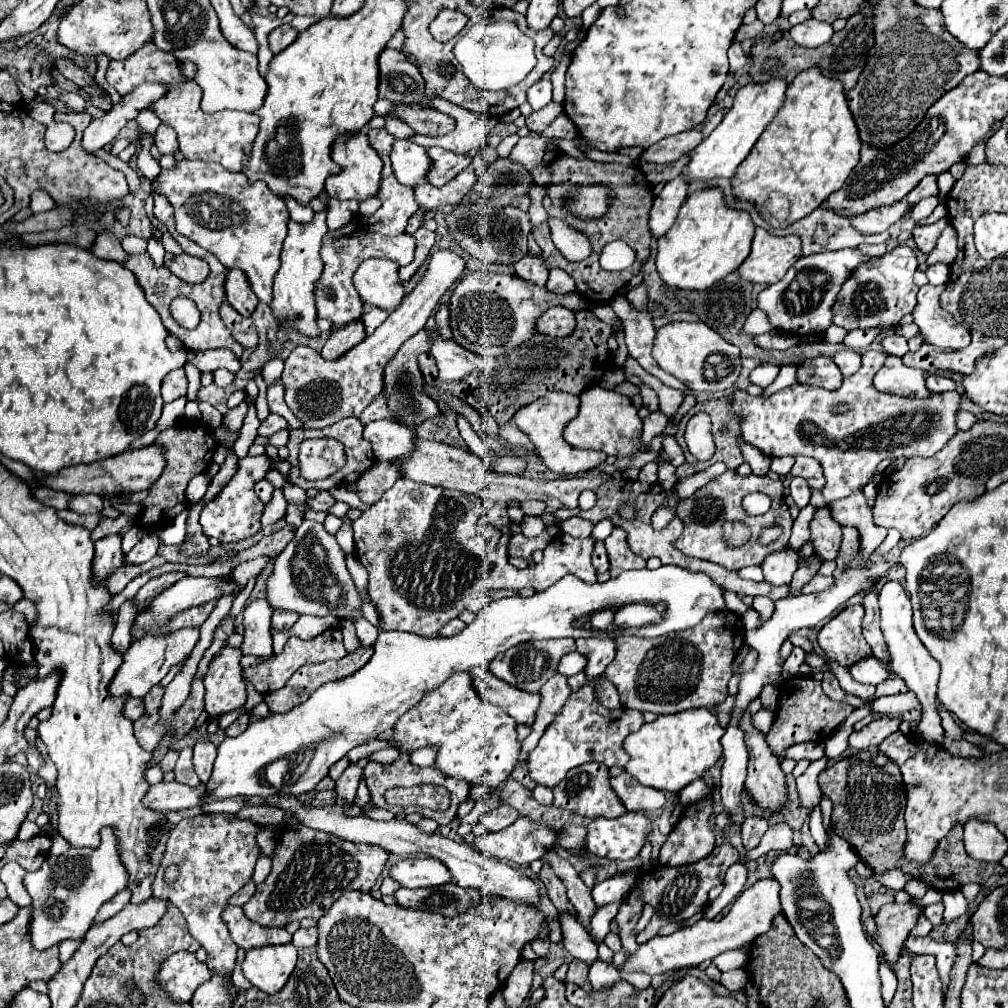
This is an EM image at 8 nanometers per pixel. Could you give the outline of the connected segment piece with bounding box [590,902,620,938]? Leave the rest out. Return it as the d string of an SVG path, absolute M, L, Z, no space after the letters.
M612 902L604 908L600 908L594 916L592 916L592 934L596 938L604 938L608 932L610 932L610 922L614 920L614 916L618 914L618 908L620 908L620 902Z

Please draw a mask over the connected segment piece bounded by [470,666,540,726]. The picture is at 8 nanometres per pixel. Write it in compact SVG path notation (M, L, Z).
M478 666L470 670L474 688L478 690L480 698L488 704L500 706L508 716L512 716L518 724L532 724L536 716L536 708L540 704L538 694L520 692L518 688L512 688L510 684L498 680L494 674L490 674L488 666Z

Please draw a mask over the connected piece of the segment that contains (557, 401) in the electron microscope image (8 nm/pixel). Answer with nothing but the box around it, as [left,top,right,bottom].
[514,392,607,476]

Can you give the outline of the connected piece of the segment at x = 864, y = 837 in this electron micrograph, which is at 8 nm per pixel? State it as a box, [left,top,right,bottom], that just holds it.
[818,750,908,874]

